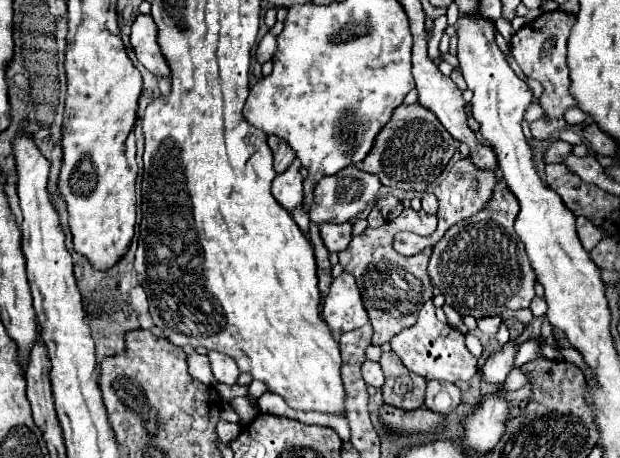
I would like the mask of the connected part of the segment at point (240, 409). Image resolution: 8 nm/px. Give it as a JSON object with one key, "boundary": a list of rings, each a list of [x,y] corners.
{"boundary":[[[232,398],[232,400],[228,400],[228,404],[238,412],[242,424],[250,422],[250,418],[256,418],[256,414],[258,414],[258,410],[252,408],[252,404],[250,404],[248,398]]]}

